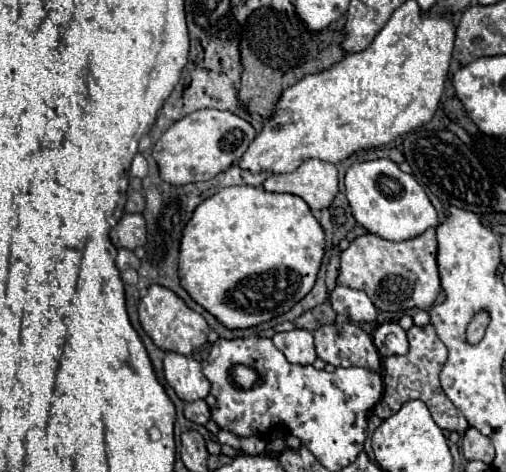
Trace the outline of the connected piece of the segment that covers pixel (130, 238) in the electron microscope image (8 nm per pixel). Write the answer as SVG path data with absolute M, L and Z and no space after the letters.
M125 213L119 223L111 229L111 241L117 249L135 249L145 245L147 229L141 213Z

